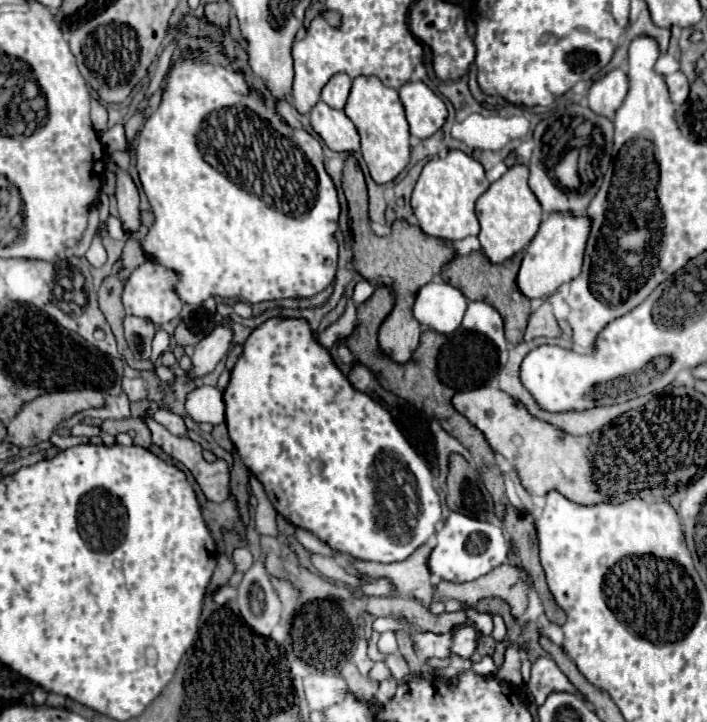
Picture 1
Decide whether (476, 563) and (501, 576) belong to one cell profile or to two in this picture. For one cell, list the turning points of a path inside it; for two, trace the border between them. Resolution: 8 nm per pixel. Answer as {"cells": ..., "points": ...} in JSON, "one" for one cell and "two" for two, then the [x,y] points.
{"cells":"two","points":[[436,581],[444,580],[454,583],[473,581],[478,579],[478,577],[487,575],[492,569],[496,569],[496,567],[509,562]]}

